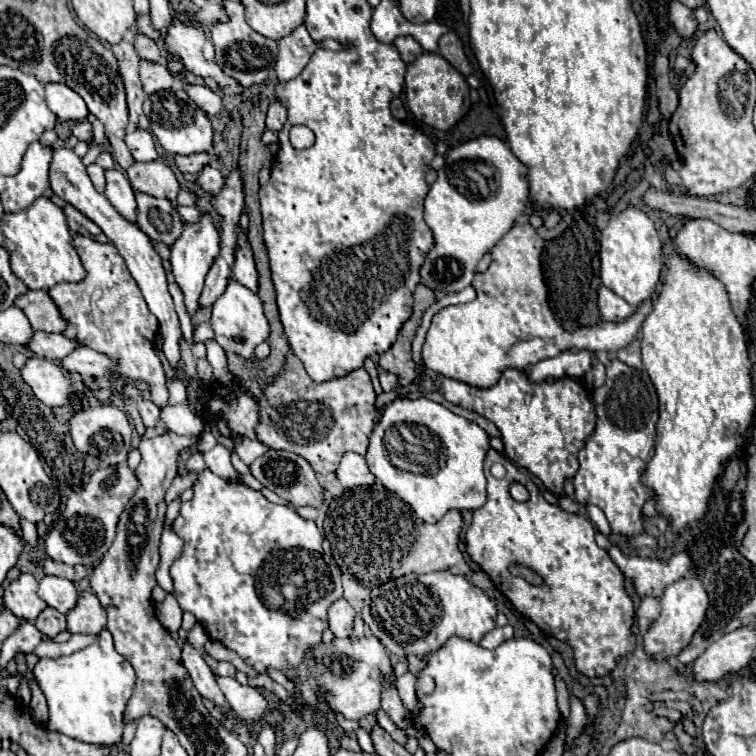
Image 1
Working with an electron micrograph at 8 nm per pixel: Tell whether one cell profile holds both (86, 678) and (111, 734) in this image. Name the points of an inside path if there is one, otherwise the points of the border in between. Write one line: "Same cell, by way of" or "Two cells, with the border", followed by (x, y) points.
Same cell, by way of (108, 731)

